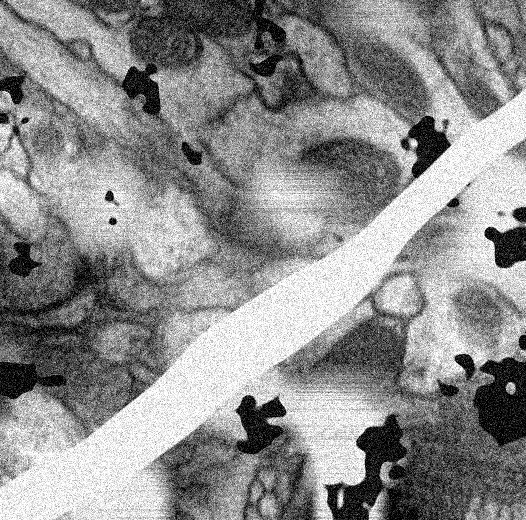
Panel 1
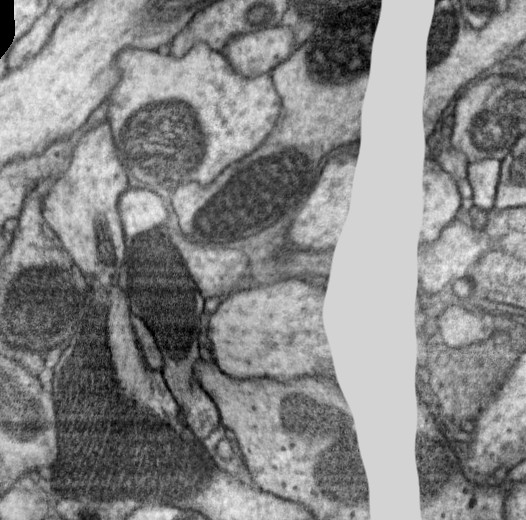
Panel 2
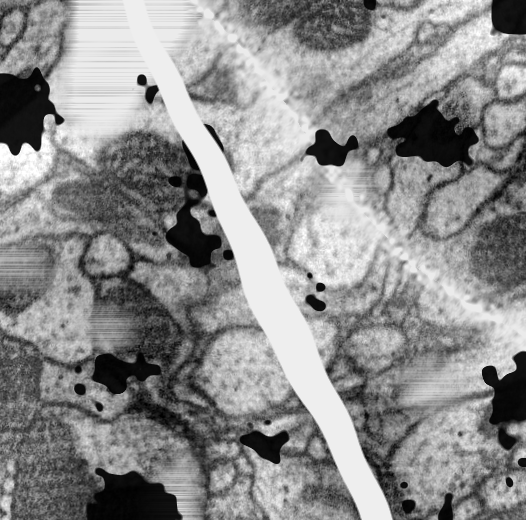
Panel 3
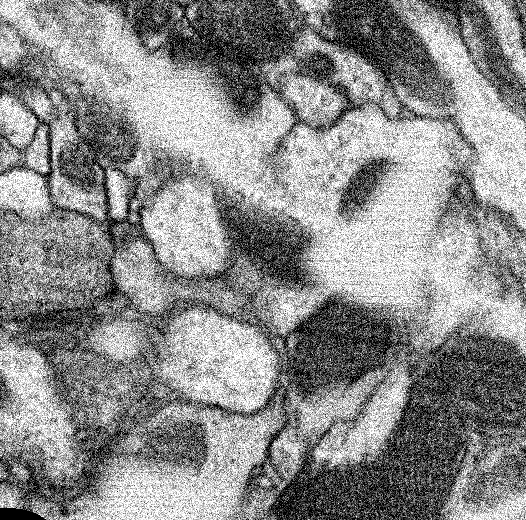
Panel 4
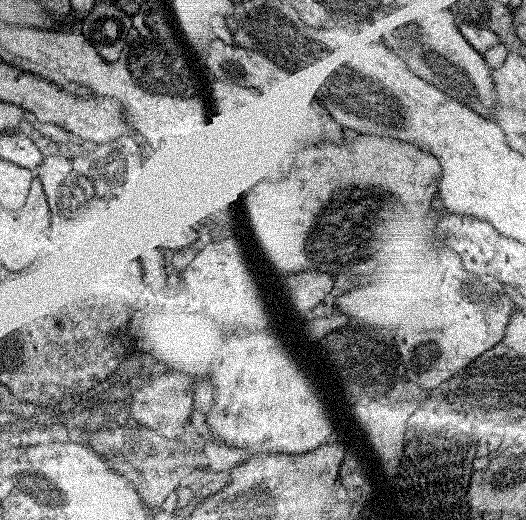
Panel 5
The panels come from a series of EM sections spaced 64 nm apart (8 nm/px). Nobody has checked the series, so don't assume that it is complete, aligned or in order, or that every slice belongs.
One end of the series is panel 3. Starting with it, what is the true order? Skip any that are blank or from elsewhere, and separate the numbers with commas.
3, 1, 5, 4, 2

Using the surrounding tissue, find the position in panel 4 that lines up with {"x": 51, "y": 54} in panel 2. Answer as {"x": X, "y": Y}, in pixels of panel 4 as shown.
{"x": 525, "y": 137}

